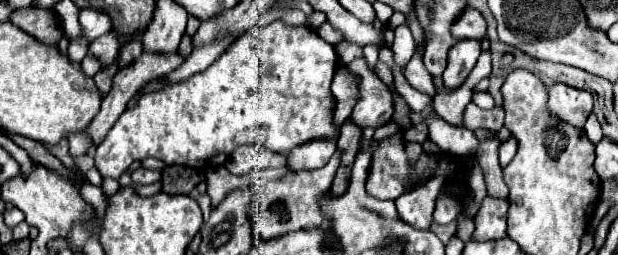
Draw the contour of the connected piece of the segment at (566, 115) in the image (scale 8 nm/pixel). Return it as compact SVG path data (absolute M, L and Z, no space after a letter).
M557 83L549 89L549 111L575 127L583 127L585 119L593 111L593 95L589 91Z

